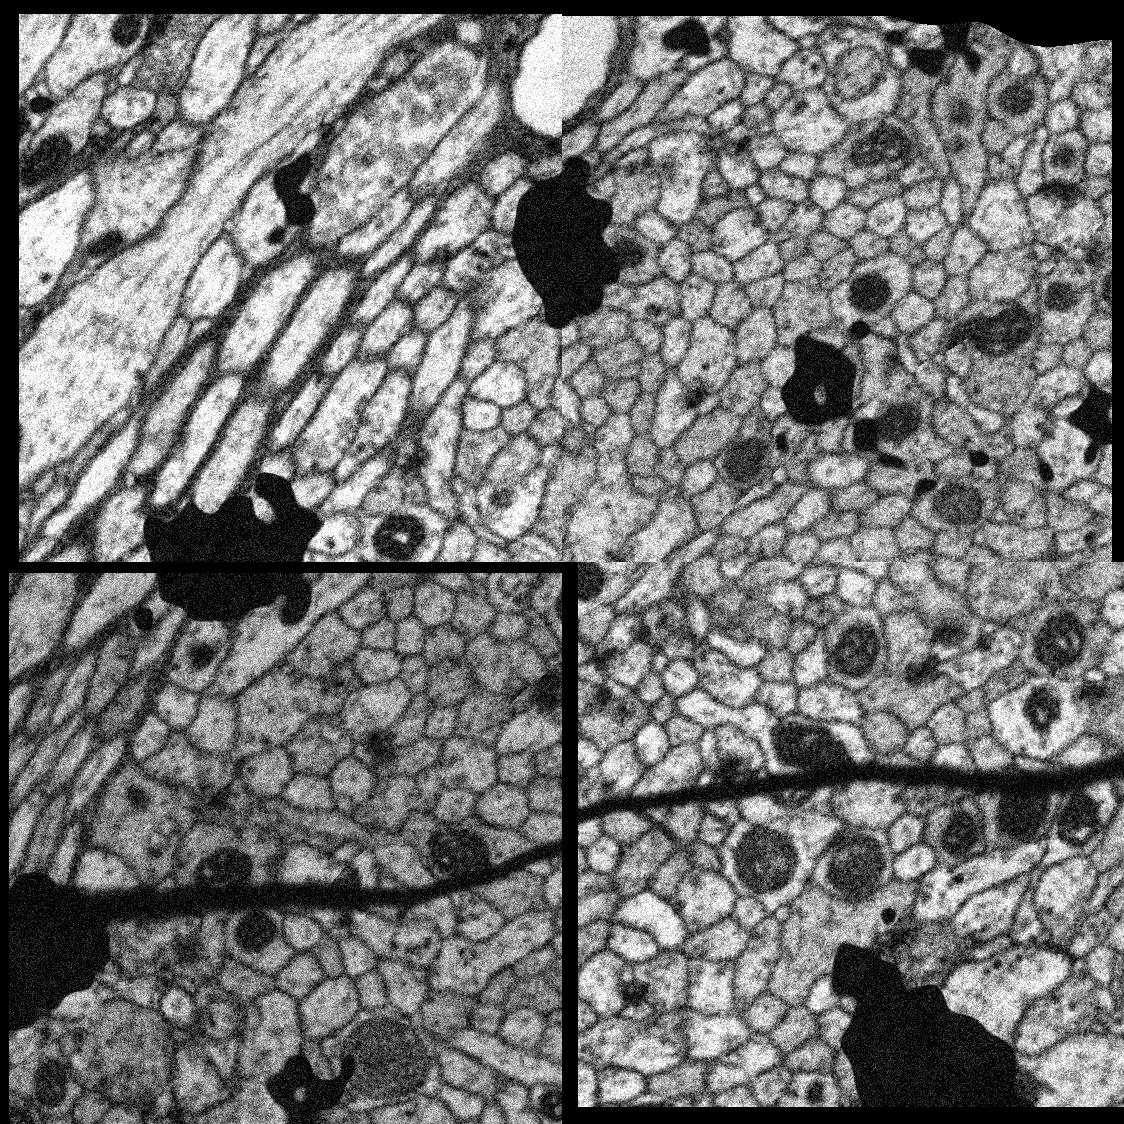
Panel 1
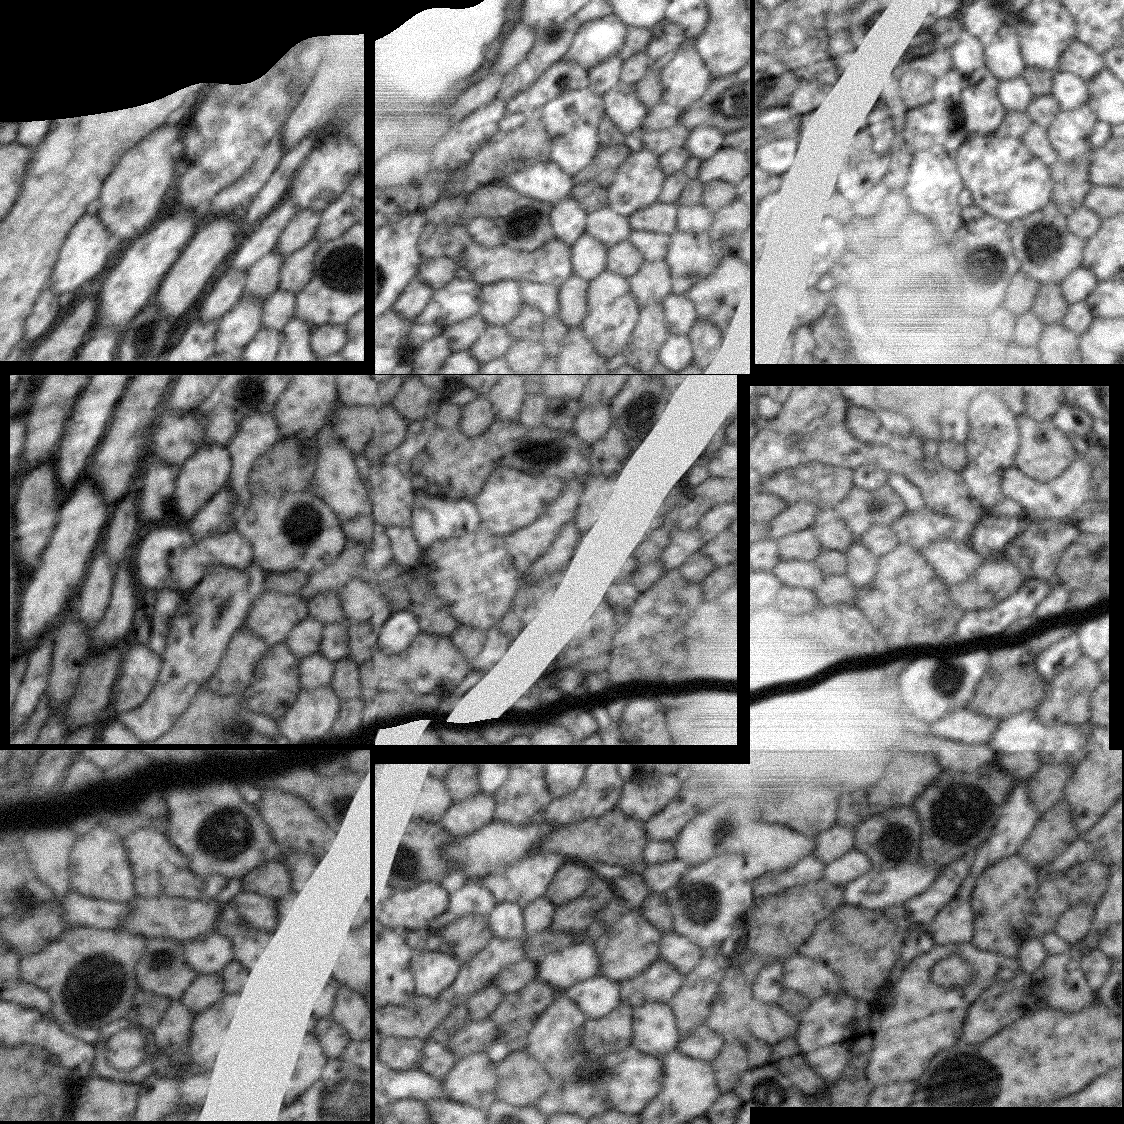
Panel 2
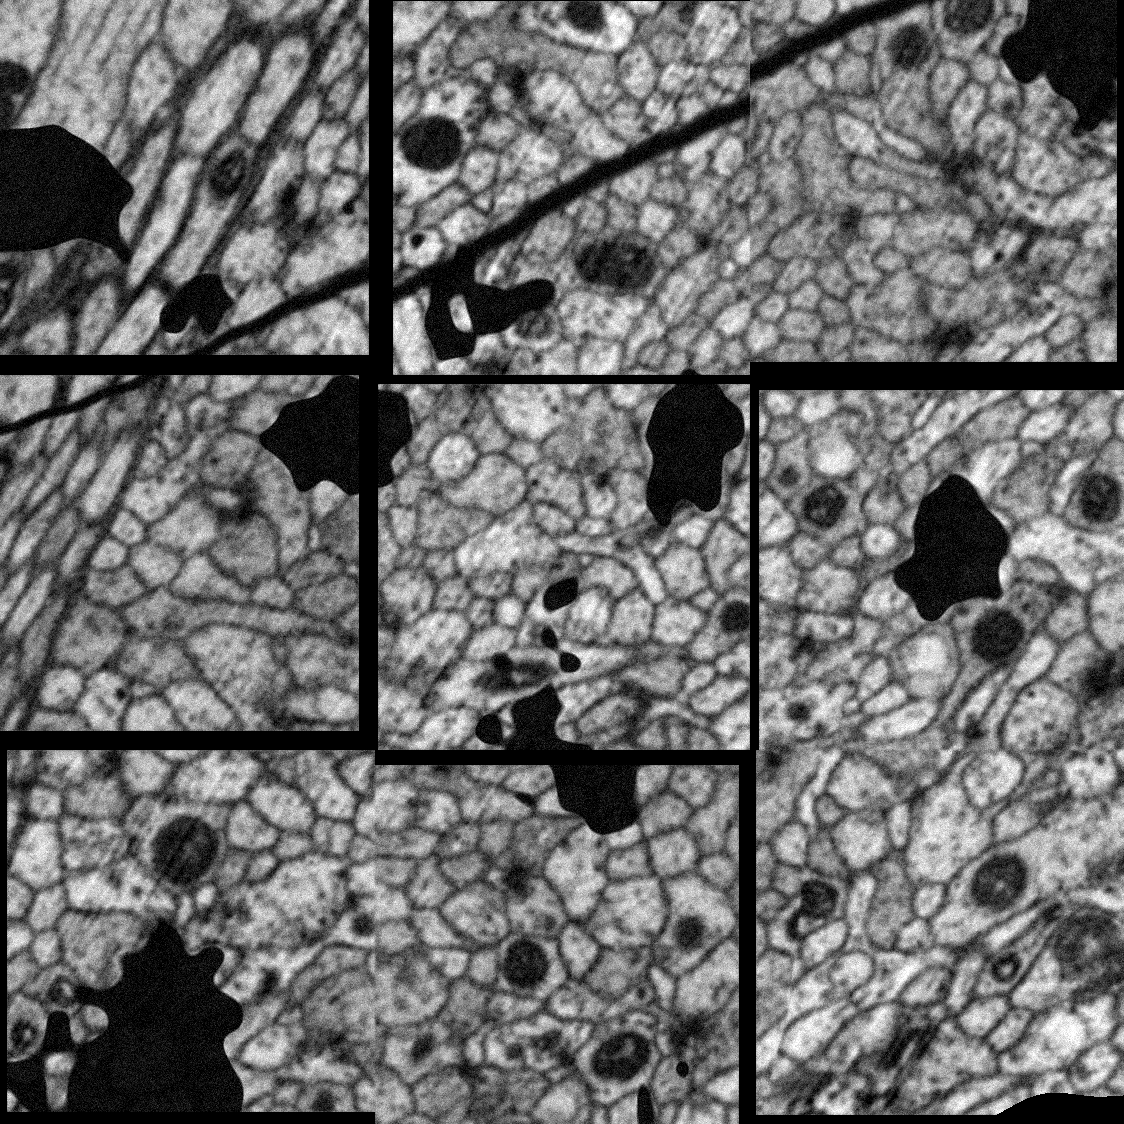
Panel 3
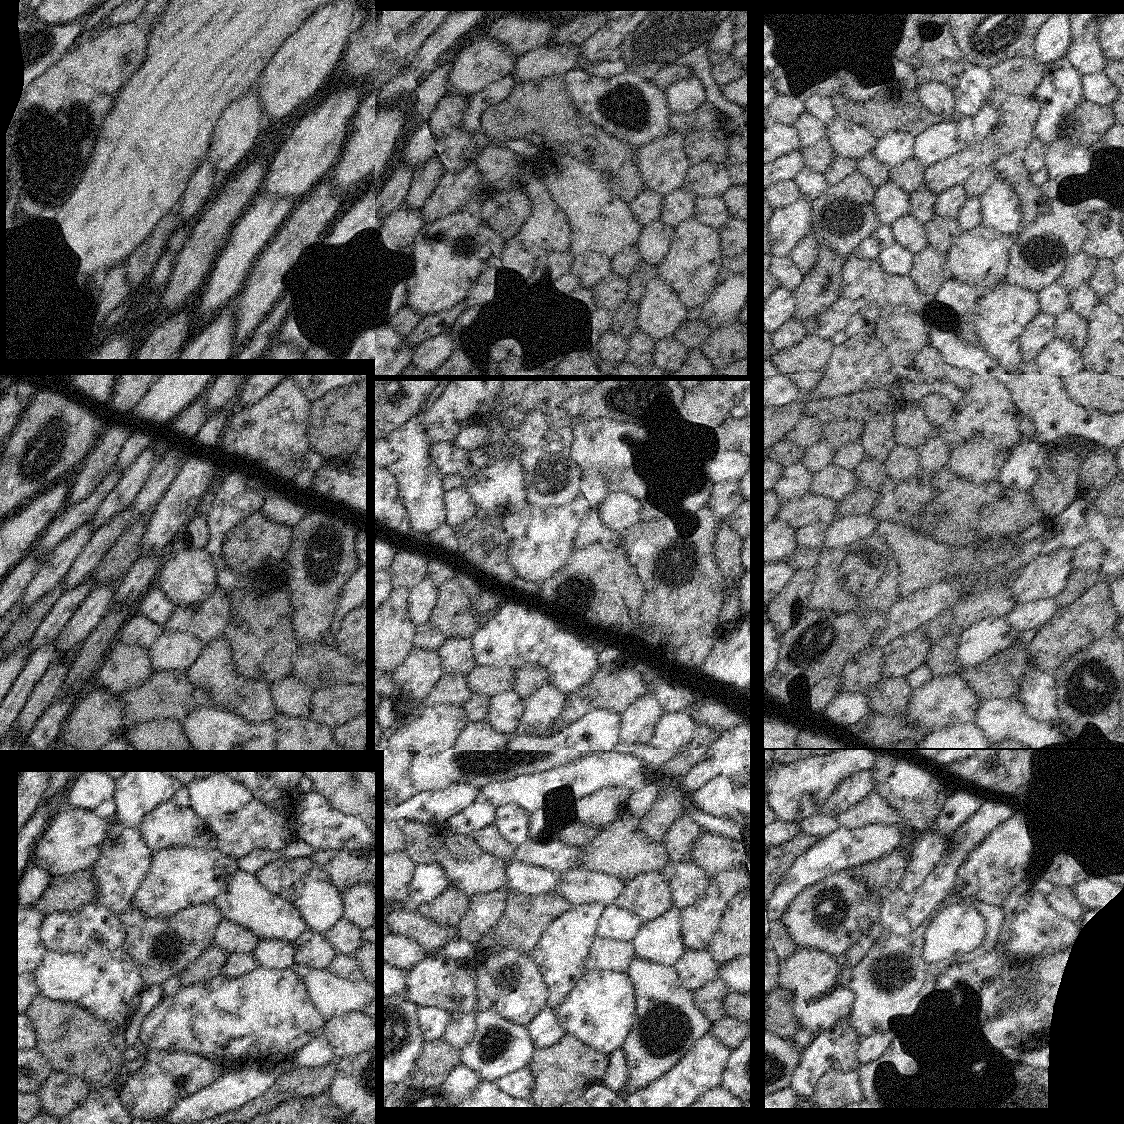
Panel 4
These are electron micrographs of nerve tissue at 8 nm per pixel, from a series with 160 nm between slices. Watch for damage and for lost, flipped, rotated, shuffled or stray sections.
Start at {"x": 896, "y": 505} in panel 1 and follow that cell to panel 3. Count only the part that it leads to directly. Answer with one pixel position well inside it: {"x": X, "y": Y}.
{"x": 792, "y": 274}

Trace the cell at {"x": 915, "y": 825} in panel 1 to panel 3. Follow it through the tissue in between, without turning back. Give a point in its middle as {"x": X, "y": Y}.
{"x": 879, "y": 674}

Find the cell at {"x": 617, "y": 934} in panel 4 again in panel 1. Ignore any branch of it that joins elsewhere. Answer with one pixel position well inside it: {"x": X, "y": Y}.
{"x": 637, "y": 946}

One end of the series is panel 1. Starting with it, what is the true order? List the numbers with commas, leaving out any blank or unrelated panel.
1, 2, 3, 4

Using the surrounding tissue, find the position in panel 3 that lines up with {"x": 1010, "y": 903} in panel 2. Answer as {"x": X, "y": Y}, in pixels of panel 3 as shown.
{"x": 1048, "y": 723}

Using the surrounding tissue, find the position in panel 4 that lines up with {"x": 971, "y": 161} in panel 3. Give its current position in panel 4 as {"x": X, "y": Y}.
{"x": 1030, "y": 376}

